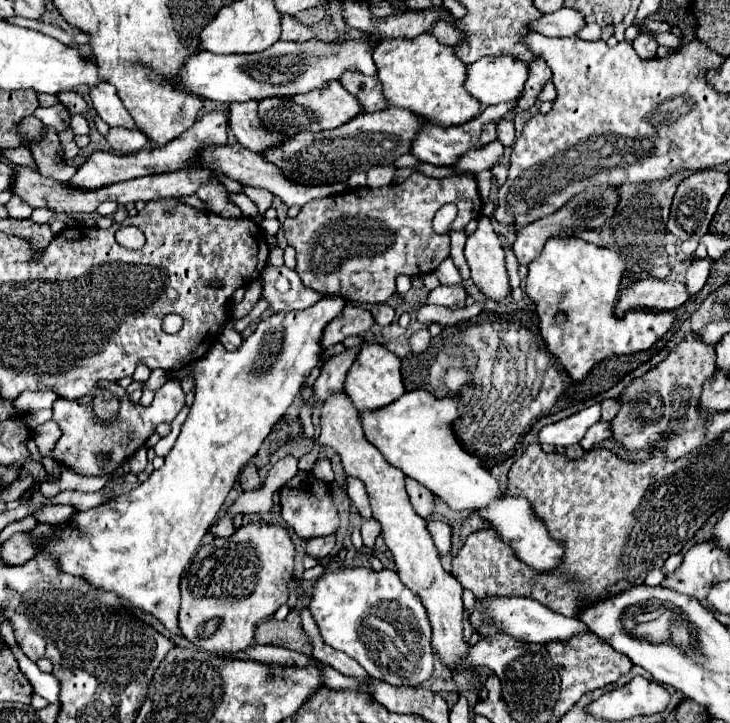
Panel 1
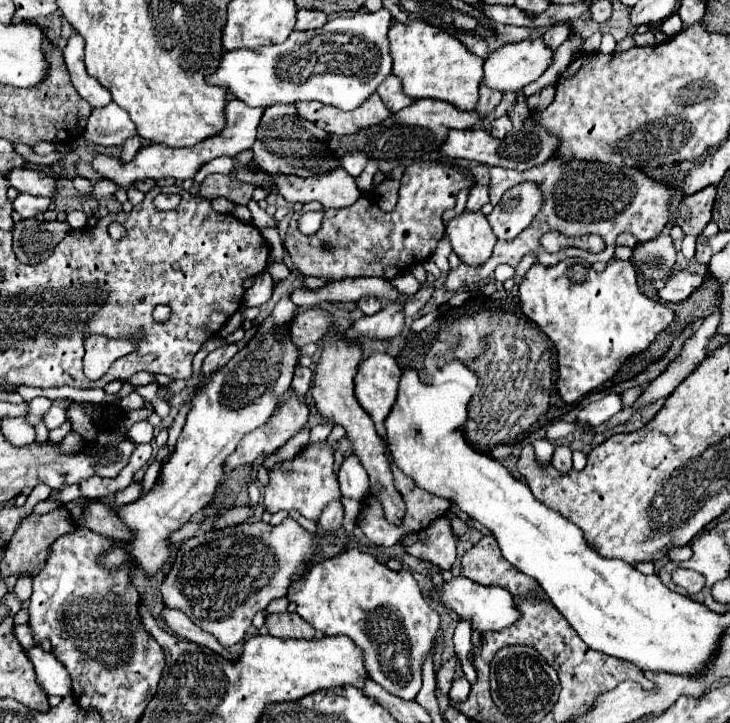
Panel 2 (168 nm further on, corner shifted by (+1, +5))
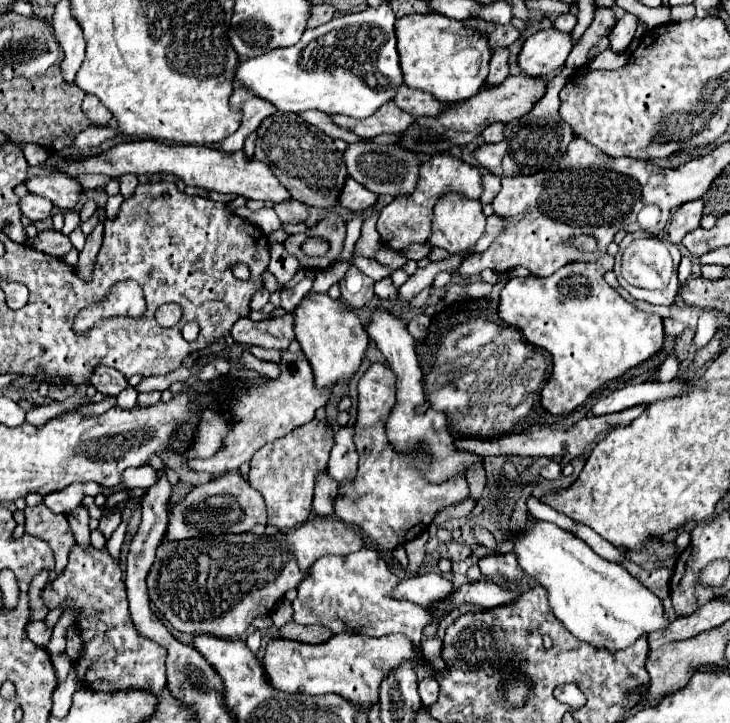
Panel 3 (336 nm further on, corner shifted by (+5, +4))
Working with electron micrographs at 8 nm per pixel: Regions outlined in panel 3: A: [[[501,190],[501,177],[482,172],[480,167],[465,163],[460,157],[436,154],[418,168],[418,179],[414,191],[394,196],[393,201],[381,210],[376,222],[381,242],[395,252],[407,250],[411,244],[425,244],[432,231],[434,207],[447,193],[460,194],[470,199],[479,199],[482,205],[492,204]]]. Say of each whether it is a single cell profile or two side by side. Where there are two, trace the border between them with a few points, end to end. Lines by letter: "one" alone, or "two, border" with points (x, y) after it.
A: two, border (483, 172), (480, 178), (481, 193), (477, 198)

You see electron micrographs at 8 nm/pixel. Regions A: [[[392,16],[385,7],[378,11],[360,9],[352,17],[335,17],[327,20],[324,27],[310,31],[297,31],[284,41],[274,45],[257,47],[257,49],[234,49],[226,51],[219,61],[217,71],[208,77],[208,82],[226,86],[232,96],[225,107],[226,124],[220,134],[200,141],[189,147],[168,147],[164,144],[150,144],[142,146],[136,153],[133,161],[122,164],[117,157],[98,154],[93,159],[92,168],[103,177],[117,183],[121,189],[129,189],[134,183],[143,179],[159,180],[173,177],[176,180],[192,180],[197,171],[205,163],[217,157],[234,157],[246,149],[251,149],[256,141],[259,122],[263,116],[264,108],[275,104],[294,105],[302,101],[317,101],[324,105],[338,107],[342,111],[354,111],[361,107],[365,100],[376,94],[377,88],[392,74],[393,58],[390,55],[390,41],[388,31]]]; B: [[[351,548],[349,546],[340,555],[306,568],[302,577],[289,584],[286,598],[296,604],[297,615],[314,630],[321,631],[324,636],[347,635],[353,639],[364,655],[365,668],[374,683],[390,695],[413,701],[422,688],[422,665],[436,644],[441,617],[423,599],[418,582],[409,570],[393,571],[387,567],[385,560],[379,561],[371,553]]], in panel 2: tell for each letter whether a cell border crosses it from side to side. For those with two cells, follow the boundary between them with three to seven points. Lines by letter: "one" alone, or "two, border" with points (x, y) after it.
A: two, border (232, 98), (236, 97), (251, 106), (263, 108)
B: one

